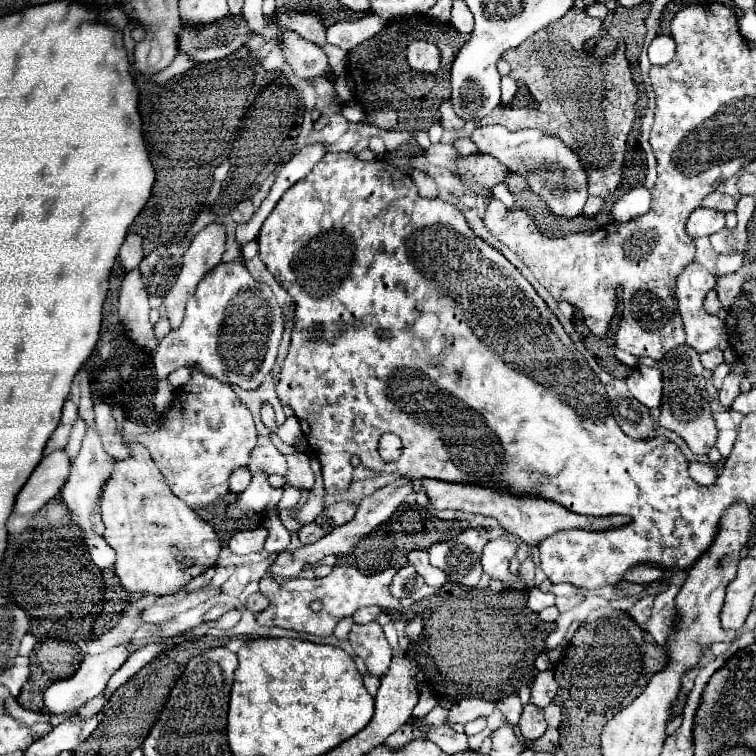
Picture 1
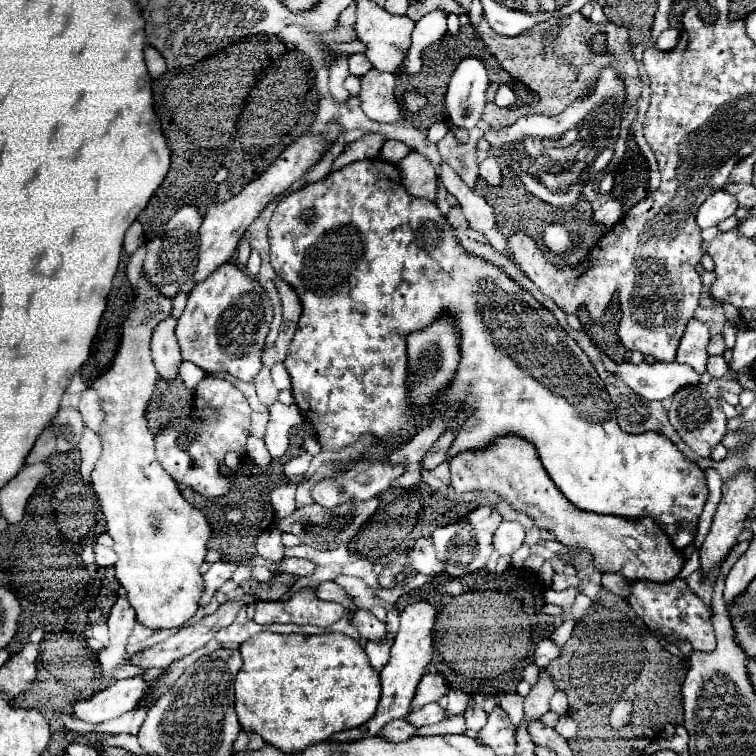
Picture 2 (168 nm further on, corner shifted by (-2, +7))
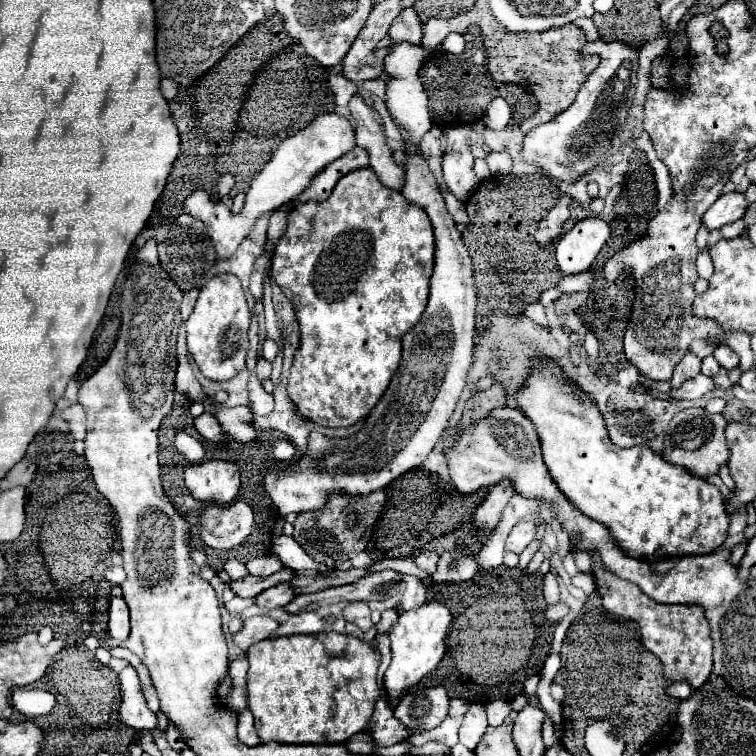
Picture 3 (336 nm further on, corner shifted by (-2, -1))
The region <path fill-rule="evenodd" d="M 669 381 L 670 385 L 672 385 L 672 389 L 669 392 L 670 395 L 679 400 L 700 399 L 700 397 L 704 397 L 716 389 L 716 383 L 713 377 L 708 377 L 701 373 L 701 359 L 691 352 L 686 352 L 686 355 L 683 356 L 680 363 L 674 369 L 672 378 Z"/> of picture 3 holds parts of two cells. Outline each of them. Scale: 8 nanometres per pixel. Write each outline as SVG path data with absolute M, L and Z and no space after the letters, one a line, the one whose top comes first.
M686 352L680 363L674 369L672 378L669 380L672 388L680 388L682 384L701 373L701 359L691 352Z
M699 373L694 378L686 380L680 388L672 388L669 393L679 400L695 400L704 397L714 389L716 389L716 383L713 377Z

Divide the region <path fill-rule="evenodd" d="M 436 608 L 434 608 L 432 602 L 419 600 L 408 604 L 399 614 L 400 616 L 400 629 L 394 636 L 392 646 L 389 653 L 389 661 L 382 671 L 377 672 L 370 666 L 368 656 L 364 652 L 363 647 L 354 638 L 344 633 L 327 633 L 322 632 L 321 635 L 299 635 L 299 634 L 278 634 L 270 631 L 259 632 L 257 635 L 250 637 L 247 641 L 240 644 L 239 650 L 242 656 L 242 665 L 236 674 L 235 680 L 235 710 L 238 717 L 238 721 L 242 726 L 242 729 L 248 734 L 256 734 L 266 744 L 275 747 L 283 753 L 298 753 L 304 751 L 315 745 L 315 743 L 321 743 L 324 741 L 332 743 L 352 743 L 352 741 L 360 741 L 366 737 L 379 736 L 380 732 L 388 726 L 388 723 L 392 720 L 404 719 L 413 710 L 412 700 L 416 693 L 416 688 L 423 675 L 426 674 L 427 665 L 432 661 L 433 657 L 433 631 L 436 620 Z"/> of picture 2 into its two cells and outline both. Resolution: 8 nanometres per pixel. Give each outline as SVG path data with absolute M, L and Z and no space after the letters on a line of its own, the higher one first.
M419 600L408 604L399 614L400 629L394 636L389 653L389 661L382 671L379 672L381 682L381 694L377 709L374 715L354 729L339 731L332 735L327 742L332 743L352 743L360 741L366 737L379 736L380 732L388 726L392 720L404 719L413 710L412 700L416 693L416 688L423 675L426 674L427 665L433 657L433 631L436 620L436 608L432 602Z
M259 632L239 646L242 665L235 680L235 710L242 729L256 734L283 753L298 753L339 731L366 723L375 713L381 694L379 672L370 666L363 647L344 633L321 635Z

